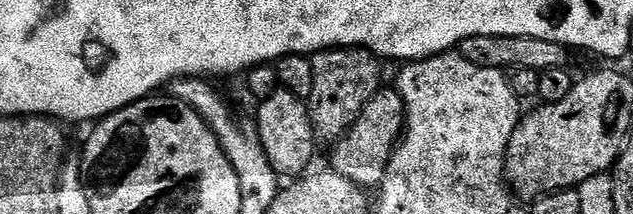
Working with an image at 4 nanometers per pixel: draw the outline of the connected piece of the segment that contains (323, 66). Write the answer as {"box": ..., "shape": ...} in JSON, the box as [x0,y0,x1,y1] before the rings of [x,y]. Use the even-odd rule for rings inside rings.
{"box":[307,48,381,142],"shape":[[[329,48],[325,52],[312,53],[315,66],[315,90],[307,98],[309,116],[313,119],[313,129],[322,141],[336,142],[343,139],[353,124],[371,102],[376,92],[381,91],[381,64],[366,48]]]}

